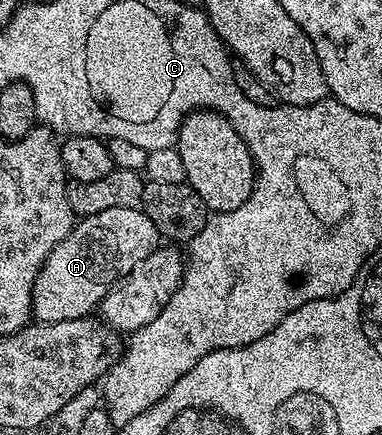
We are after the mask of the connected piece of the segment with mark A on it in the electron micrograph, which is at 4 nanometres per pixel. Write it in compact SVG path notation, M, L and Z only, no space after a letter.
M137 207L106 209L94 216L78 218L71 233L67 233L67 237L63 237L63 241L51 249L41 272L35 277L32 318L39 323L54 323L92 316L100 308L105 294L117 284L117 280L131 273L136 263L146 259L158 246L159 236L151 217L147 217Z

